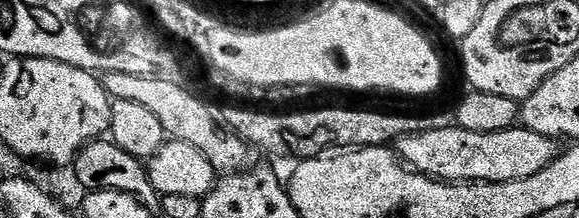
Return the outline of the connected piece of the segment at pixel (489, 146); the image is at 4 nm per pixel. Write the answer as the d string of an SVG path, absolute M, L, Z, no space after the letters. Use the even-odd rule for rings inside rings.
M448 126L441 130L403 136L397 141L397 152L406 167L420 172L422 176L448 182L484 184L529 178L552 164L560 155L561 148L556 141L522 126L493 134L481 134L458 126Z

